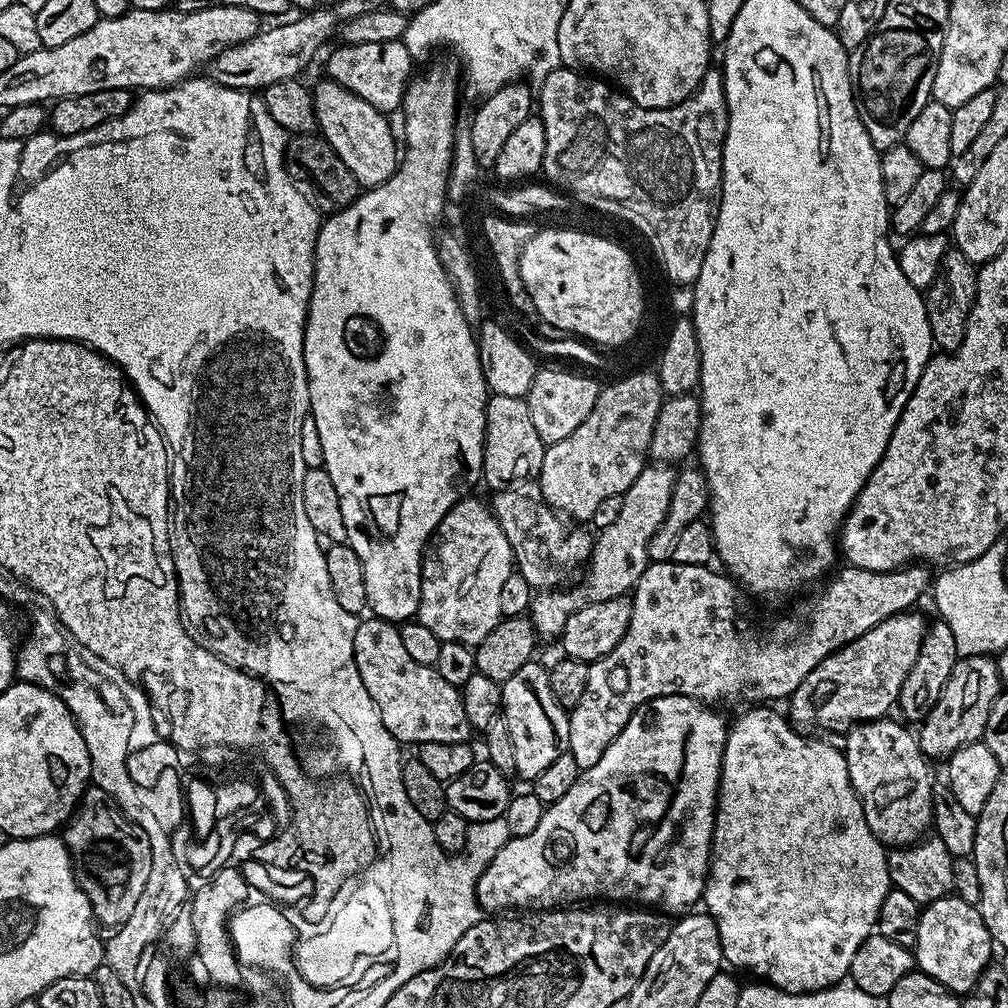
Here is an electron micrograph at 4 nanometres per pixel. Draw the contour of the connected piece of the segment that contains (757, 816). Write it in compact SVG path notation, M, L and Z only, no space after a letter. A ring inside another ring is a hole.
M752 706L749 708L752 709L742 713L736 721L733 719L728 729L720 767L720 793L716 796L712 858L708 862L708 880L704 884L702 904L717 924L721 954L728 964L733 964L731 965L733 969L745 968L746 971L756 975L753 977L784 992L821 992L824 988L833 988L851 973L854 954L858 954L858 946L862 946L862 942L866 942L866 938L873 935L878 910L882 910L882 902L886 902L886 894L892 887L888 869L888 852L866 822L862 802L850 782L843 751L837 745L835 748L824 740L812 740L816 738L793 727L783 715L780 717L772 709L775 707Z

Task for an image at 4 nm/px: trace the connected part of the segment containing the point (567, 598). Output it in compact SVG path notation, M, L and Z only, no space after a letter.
M649 463L624 491L622 514L618 514L610 526L595 533L592 559L588 561L583 573L584 584L573 583L568 586L573 588L565 587L563 590L540 590L533 595L530 619L536 627L537 637L559 637L560 631L566 626L566 618L582 610L582 606L631 593L638 578L642 578L648 569L650 538L654 538L658 526L666 518L666 510L670 510L676 474L677 469L671 464Z

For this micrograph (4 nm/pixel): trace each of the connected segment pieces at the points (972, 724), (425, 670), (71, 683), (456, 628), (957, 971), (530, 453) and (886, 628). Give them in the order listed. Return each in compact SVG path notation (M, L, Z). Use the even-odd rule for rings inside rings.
M992 656L959 657L938 702L934 702L934 710L919 725L918 739L925 756L943 761L962 750L962 746L977 743L983 737L986 718L990 718L990 710L1001 691L1000 666Z
M369 618L361 619L354 634L354 662L358 666L358 674L370 690L370 698L374 698L374 706L378 706L378 714L382 714L382 722L390 734L399 740L401 745L419 746L426 742L462 742L469 743L474 730L466 718L464 698L461 689L446 682L434 666L422 666L422 662L414 662L410 653L402 643L399 627L389 620Z
M40 612L36 616L36 625L32 628L32 637L25 644L19 645L16 654L16 676L23 683L37 684L46 690L50 690L70 710L70 714L84 714L84 720L76 720L80 728L82 738L86 742L86 750L90 754L90 766L92 774L91 783L97 788L106 790L116 799L117 804L124 798L124 780L128 780L130 788L140 788L140 773L127 772L118 774L112 762L126 760L127 752L122 750L124 746L124 719L115 711L109 710L107 714L100 714L100 707L94 702L91 691L86 689L86 665L76 657L68 636L62 629L56 628L56 620L48 612ZM100 716L100 720L98 720ZM88 720L88 722L86 722Z
M459 500L438 522L421 566L421 604L416 616L446 643L475 646L502 619L501 591L514 570L512 547L491 507L480 500Z
M958 895L943 896L923 905L918 922L918 942L914 949L914 964L919 971L936 979L955 994L967 994L978 978L993 963L994 941L979 907L962 902Z
M506 394L489 395L486 406L486 426L484 427L484 471L483 483L489 484L492 490L510 488L514 484L523 484L539 477L542 470L545 442L538 438L538 429L530 418L530 406L525 397L509 398Z
M916 610L899 612L896 616L878 622L878 626L866 630L862 638L854 638L854 642L842 646L834 654L818 662L818 666L810 670L810 674L806 674L802 686L798 686L798 690L794 690L794 694L790 697L787 715L791 723L808 734L815 733L815 728L821 728L824 732L844 734L855 724L885 719L891 713L888 711L897 707L902 682L906 682L906 674L910 674L910 666L914 666L918 658L918 650L922 650L925 631L926 620L923 620Z

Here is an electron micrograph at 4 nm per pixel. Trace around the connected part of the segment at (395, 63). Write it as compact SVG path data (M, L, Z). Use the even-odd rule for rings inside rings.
M403 39L361 44L341 43L339 47L328 56L327 79L334 81L339 88L350 90L350 94L358 94L362 102L370 102L370 106L379 112L392 114L395 108L397 111L403 105L408 81L414 76L414 58Z

